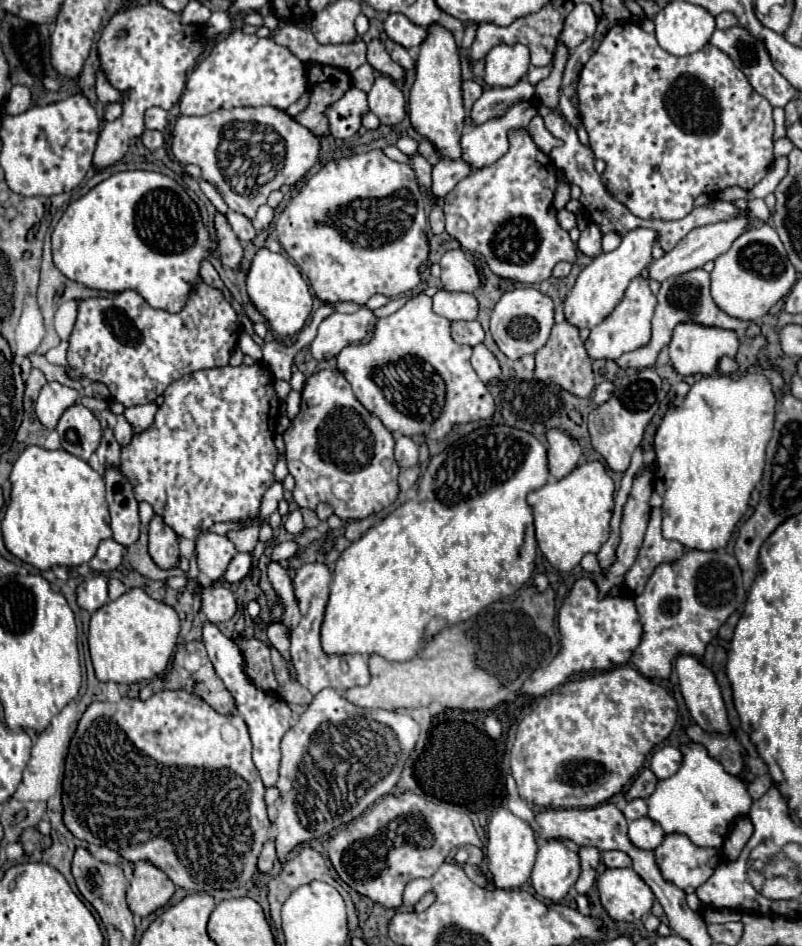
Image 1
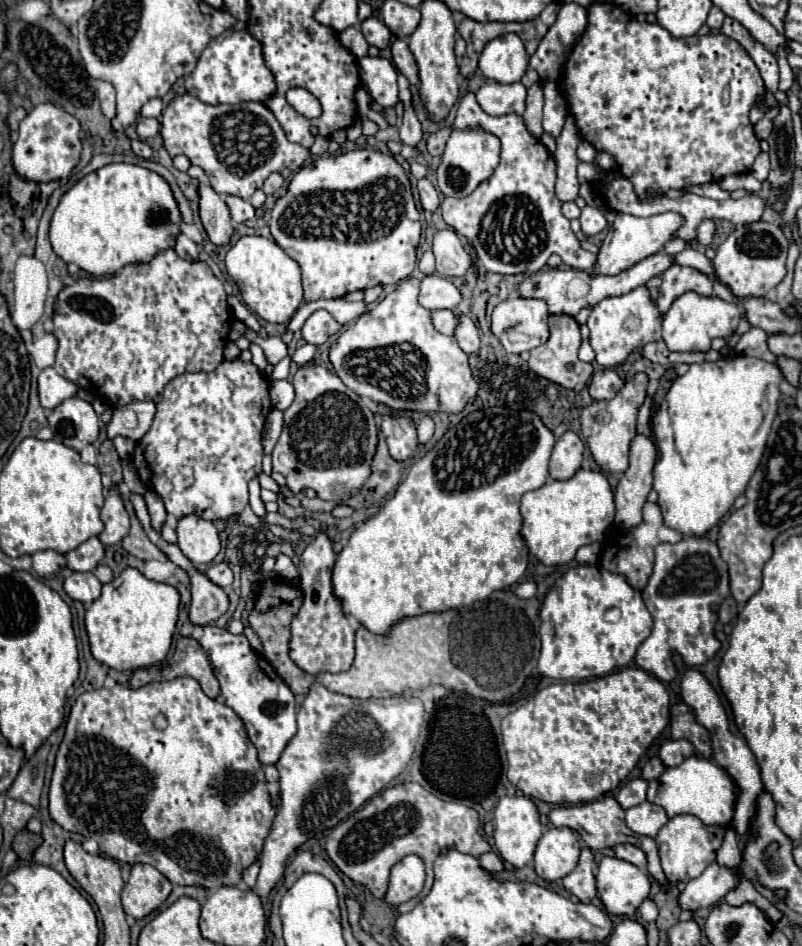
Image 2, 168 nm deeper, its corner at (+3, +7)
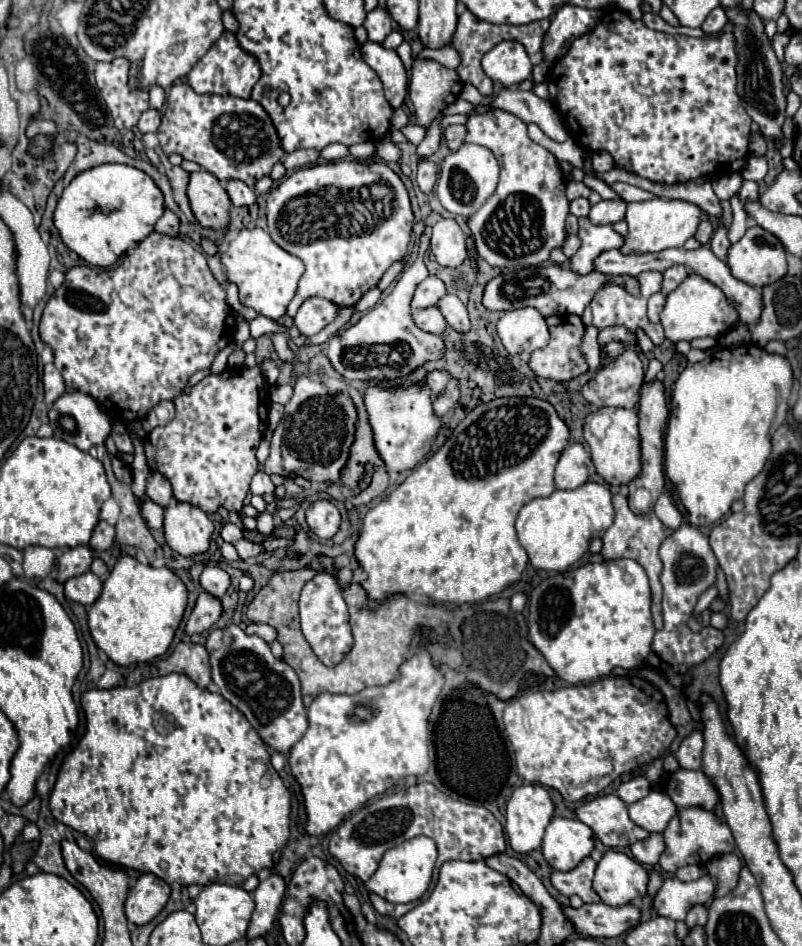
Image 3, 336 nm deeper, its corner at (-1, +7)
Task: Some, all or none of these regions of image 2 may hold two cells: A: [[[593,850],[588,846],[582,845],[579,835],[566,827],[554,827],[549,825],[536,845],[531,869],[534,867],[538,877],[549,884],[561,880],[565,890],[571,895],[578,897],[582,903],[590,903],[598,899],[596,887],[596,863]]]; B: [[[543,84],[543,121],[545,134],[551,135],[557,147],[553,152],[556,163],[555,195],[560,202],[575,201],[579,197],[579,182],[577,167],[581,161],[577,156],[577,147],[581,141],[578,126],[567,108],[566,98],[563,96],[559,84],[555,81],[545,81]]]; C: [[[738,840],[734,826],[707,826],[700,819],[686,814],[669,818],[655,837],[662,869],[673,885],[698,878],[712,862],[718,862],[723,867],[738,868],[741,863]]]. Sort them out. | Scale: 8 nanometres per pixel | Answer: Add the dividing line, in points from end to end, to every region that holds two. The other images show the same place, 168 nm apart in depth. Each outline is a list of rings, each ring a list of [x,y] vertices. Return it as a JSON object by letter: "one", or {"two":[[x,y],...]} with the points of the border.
{"A":{"two":[[582,845],[579,850],[577,864],[561,880]]},"B":{"two":[[568,111],[565,115],[561,131],[554,139]]},"C":{"two":[[726,827],[716,852],[715,861]]}}

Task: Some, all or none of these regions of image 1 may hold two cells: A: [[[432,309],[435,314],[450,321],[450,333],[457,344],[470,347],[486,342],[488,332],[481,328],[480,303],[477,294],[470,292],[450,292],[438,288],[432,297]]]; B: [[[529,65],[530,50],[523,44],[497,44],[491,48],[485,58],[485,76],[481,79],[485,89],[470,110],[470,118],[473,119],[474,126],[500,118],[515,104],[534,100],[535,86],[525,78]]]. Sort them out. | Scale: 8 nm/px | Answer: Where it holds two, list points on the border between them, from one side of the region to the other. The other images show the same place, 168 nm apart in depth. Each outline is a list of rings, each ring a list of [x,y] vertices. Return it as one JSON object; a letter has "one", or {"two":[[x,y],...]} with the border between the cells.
{"A":{"two":[[478,319],[453,320],[450,322]]},"B":{"two":[[524,78],[506,87],[485,87]]}}

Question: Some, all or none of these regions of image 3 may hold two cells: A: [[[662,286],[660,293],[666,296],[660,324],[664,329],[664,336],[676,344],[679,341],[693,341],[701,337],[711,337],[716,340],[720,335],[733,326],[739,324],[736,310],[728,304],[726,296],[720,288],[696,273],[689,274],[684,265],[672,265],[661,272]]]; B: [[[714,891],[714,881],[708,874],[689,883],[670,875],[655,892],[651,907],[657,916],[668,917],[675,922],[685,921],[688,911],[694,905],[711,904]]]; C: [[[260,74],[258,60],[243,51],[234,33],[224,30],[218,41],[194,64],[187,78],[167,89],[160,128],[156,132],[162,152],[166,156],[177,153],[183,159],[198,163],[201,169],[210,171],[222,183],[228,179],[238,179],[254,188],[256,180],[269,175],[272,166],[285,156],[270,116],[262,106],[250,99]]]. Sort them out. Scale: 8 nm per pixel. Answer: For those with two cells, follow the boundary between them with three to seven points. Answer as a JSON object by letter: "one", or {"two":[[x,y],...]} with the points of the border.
{"A":{"two":[[688,273],[677,285],[667,296]]},"B":"one","C":{"two":[[184,80],[200,93],[208,92],[222,95],[229,93],[234,96],[249,98]]}}

